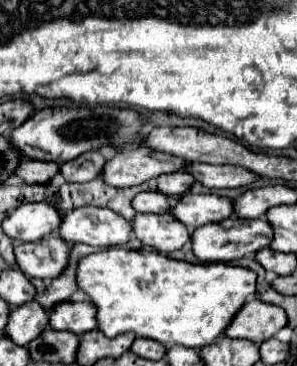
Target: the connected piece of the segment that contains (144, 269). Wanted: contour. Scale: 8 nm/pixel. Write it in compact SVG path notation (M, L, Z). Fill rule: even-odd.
M108 248L90 254L78 262L78 286L90 296L98 308L98 328L114 338L124 332L136 332L138 336L162 342L166 348L176 344L188 348L202 348L222 336L236 312L246 304L250 292L256 292L256 274L242 266L230 264L188 264L172 260L152 250L124 250Z

